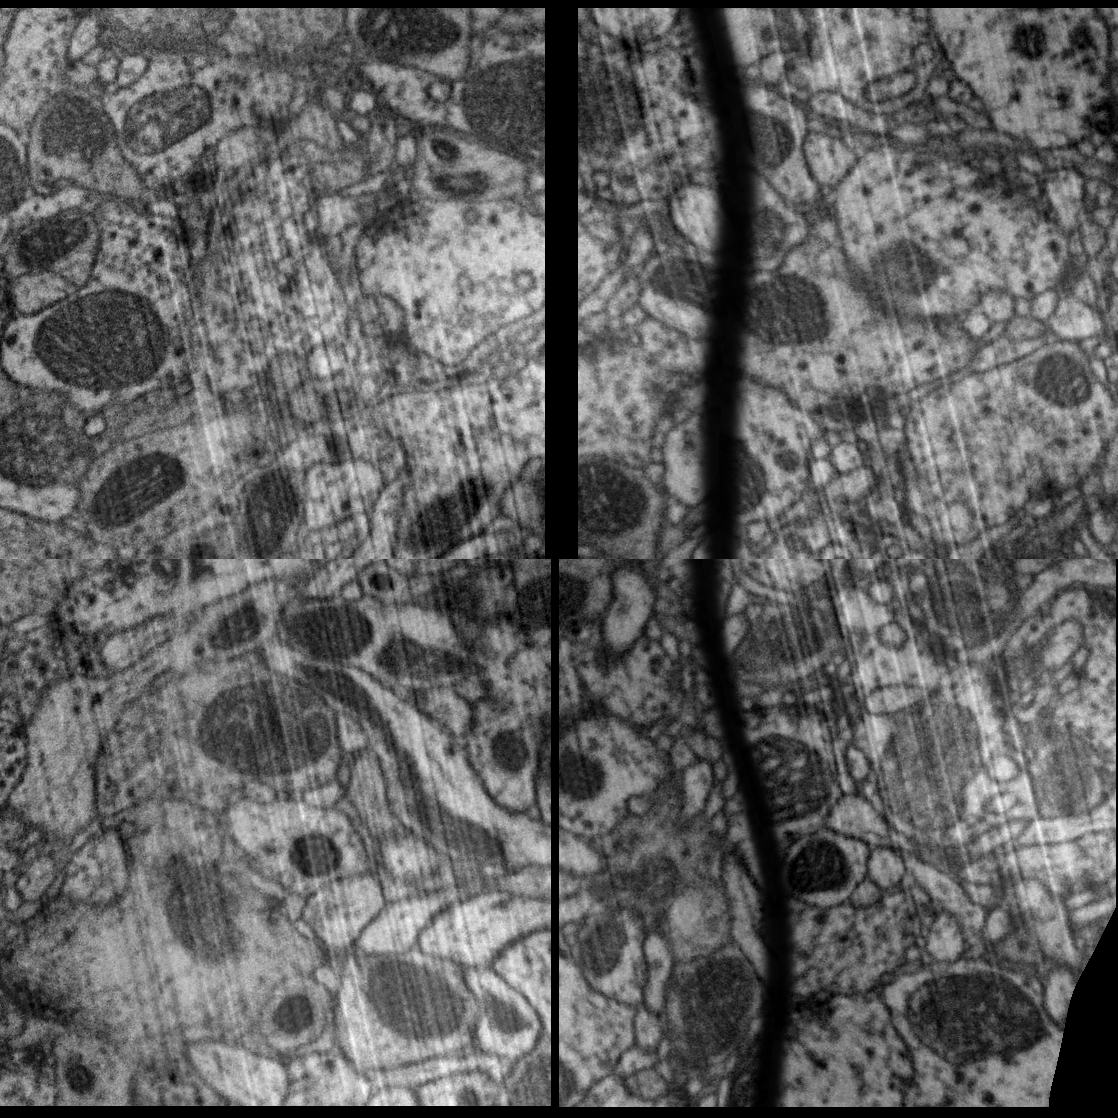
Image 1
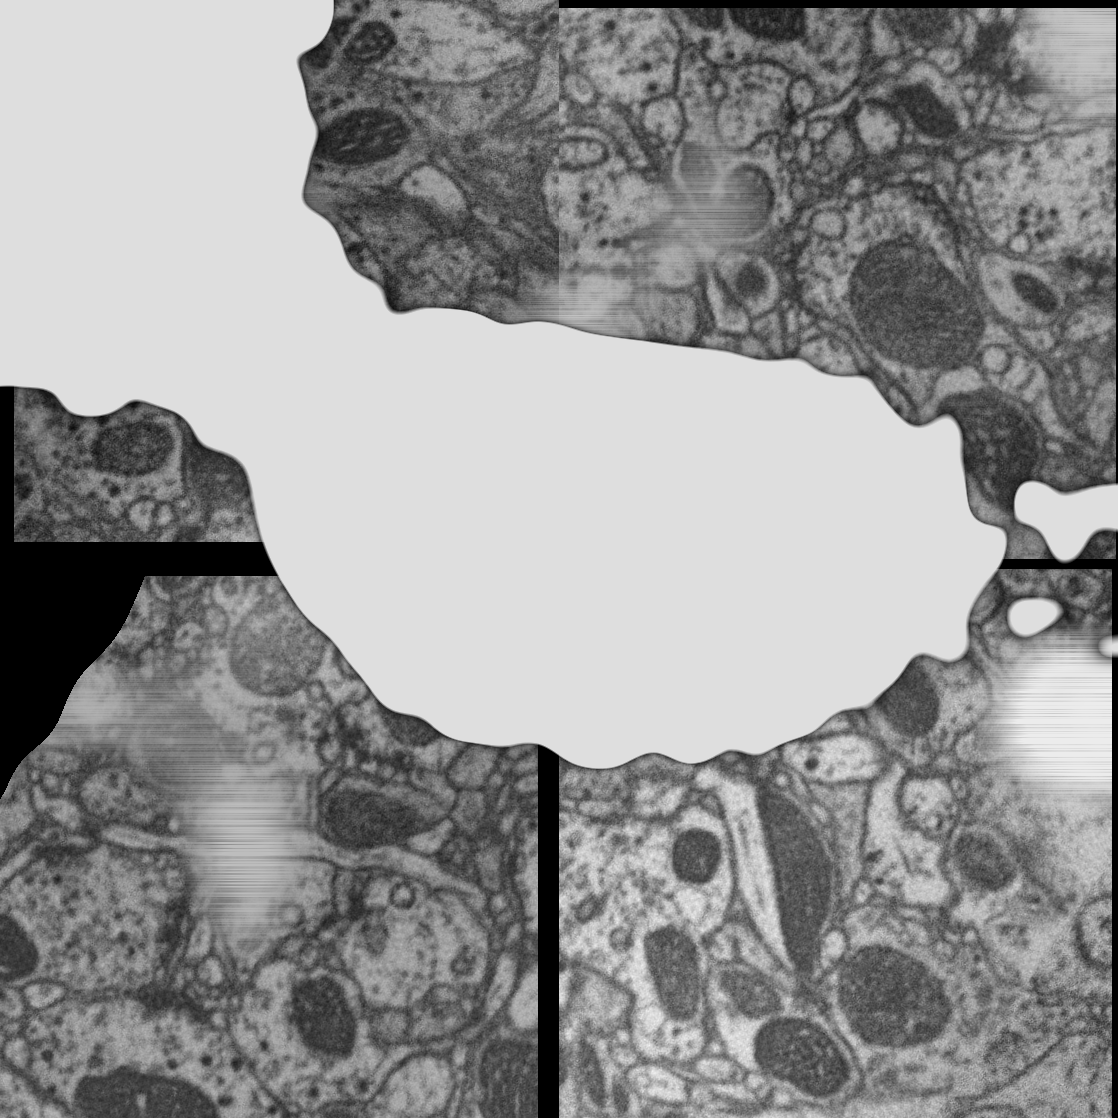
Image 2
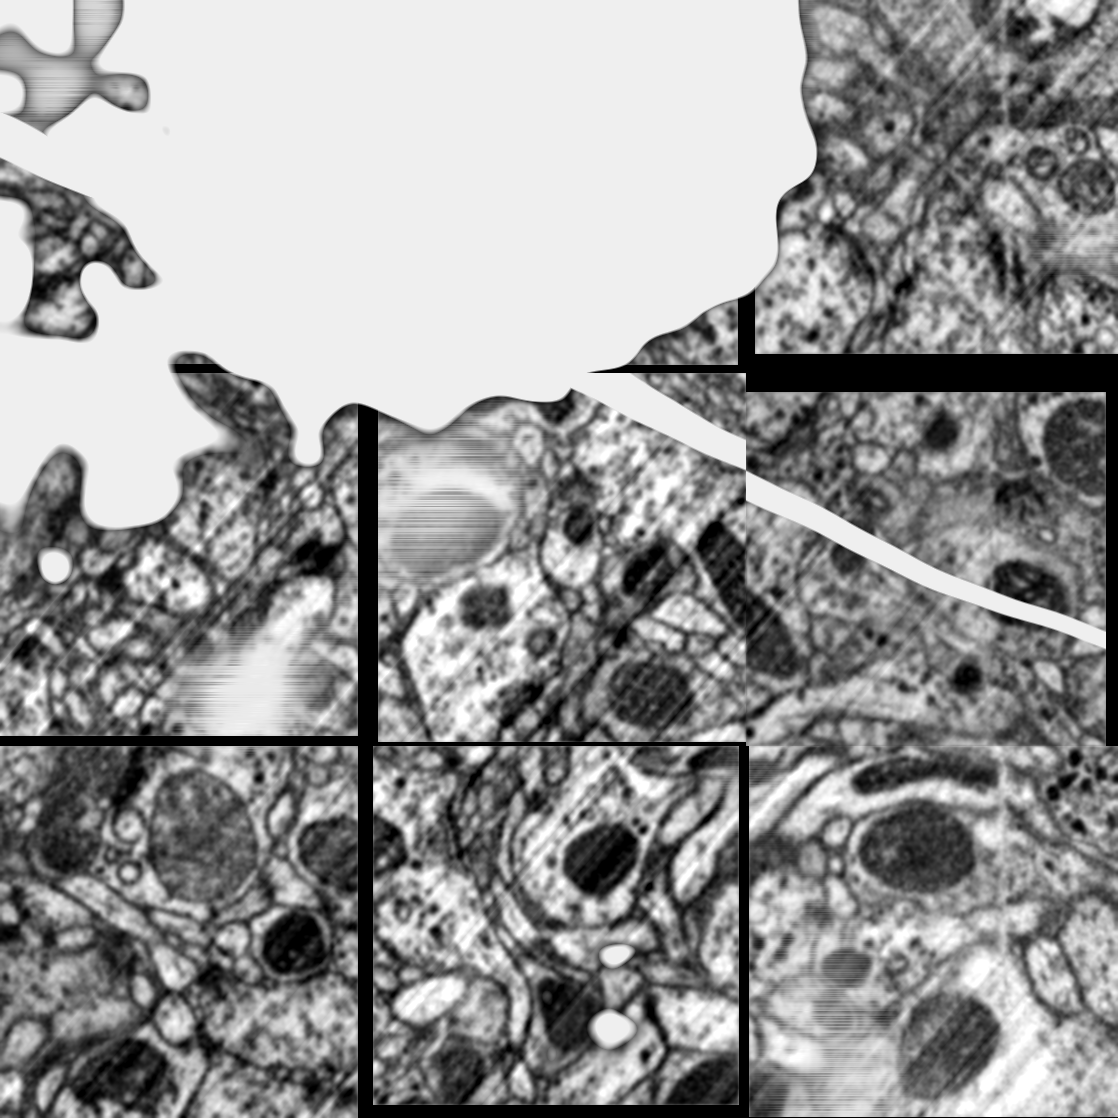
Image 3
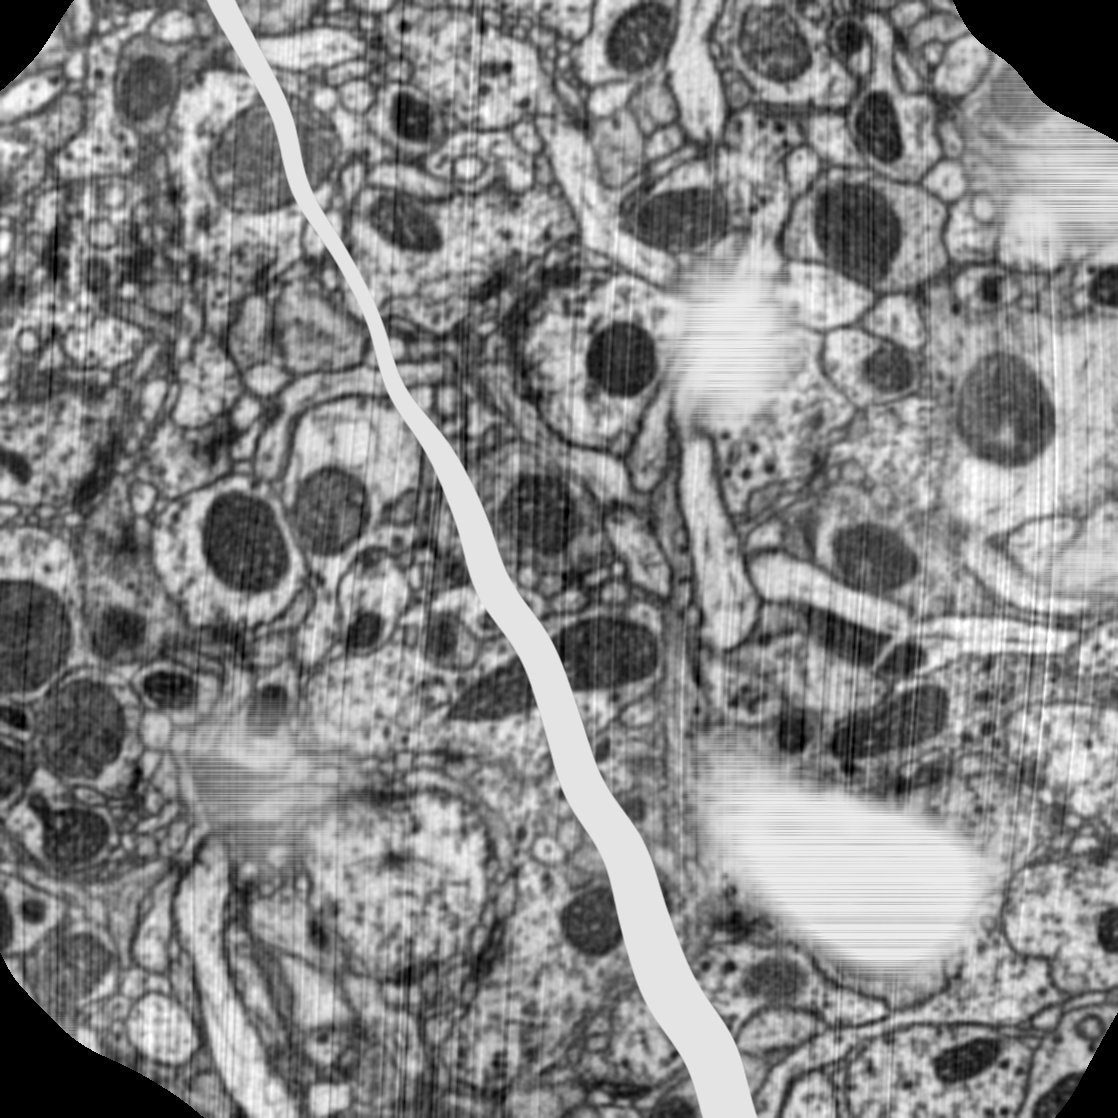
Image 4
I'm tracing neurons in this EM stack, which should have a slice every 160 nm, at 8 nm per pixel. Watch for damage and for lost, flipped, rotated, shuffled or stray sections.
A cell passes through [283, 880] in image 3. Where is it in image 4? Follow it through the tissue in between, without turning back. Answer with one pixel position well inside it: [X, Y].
[396, 173]

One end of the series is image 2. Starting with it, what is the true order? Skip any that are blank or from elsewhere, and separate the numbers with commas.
2, 1, 3, 4

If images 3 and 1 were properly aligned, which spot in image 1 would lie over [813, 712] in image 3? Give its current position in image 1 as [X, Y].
[360, 583]

